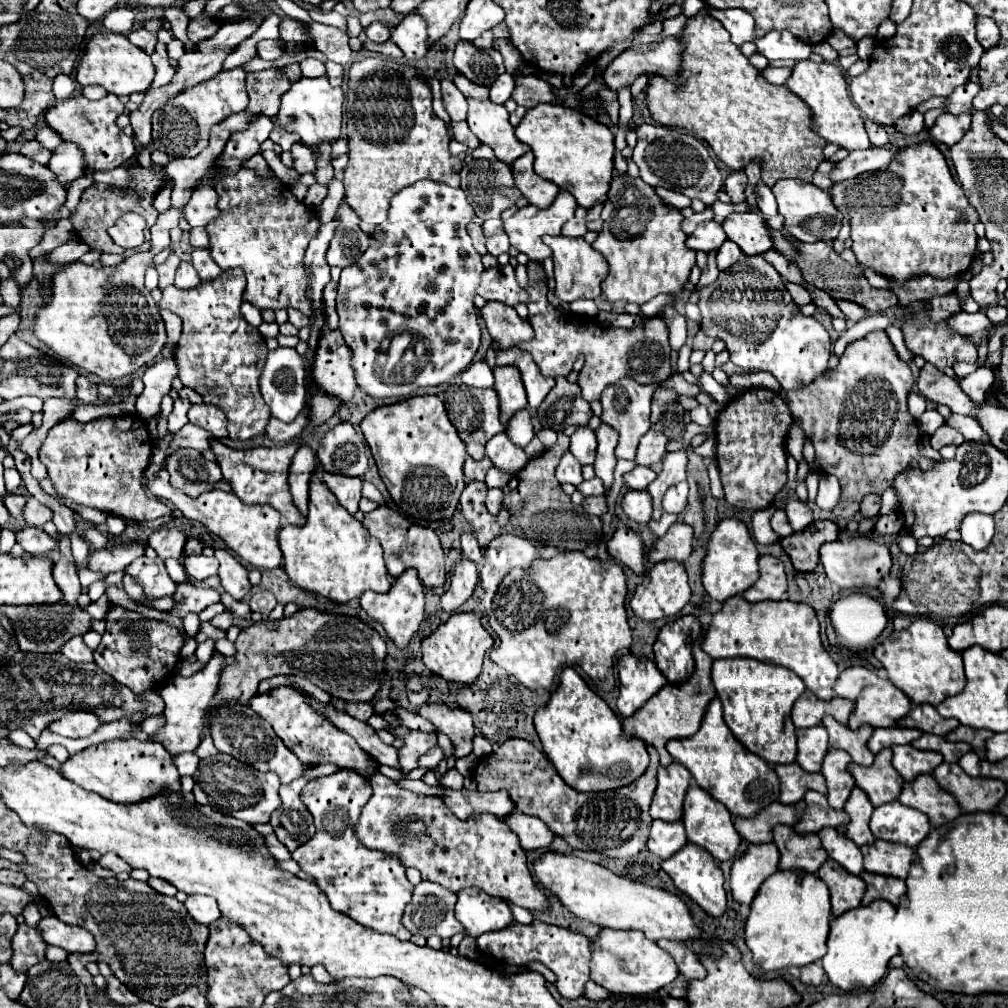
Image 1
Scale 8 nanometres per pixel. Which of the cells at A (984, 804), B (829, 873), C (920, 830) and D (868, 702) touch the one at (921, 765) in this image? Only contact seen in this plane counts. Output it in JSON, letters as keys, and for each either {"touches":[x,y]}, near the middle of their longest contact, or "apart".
{"A":{"touches":[937,766]},"B":"apart","C":"apart","D":"apart"}

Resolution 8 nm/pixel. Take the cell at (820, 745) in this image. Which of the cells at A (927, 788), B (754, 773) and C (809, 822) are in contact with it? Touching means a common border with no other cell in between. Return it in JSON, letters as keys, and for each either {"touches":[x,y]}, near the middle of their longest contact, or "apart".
{"A":"apart","B":"apart","C":"apart"}

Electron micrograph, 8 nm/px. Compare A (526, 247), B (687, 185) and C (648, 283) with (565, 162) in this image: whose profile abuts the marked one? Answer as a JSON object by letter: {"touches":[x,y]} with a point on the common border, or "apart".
{"A":{"touches":[572,195]},"B":"apart","C":{"touches":[609,185]}}

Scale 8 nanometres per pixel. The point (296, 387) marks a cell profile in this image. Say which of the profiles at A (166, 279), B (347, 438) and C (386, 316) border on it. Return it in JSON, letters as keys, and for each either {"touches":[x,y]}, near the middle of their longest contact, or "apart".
{"A":"apart","B":"apart","C":"apart"}

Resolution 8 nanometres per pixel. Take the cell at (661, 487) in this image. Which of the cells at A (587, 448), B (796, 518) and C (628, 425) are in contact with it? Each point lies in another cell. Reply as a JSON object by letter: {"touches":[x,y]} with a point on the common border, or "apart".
{"A":"apart","B":"apart","C":"apart"}

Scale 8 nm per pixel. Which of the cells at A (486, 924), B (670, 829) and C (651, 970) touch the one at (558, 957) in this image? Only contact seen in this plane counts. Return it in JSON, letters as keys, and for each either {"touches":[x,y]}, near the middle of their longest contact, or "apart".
{"A":{"touches":[495,930]},"B":"apart","C":{"touches":[590,960]}}

